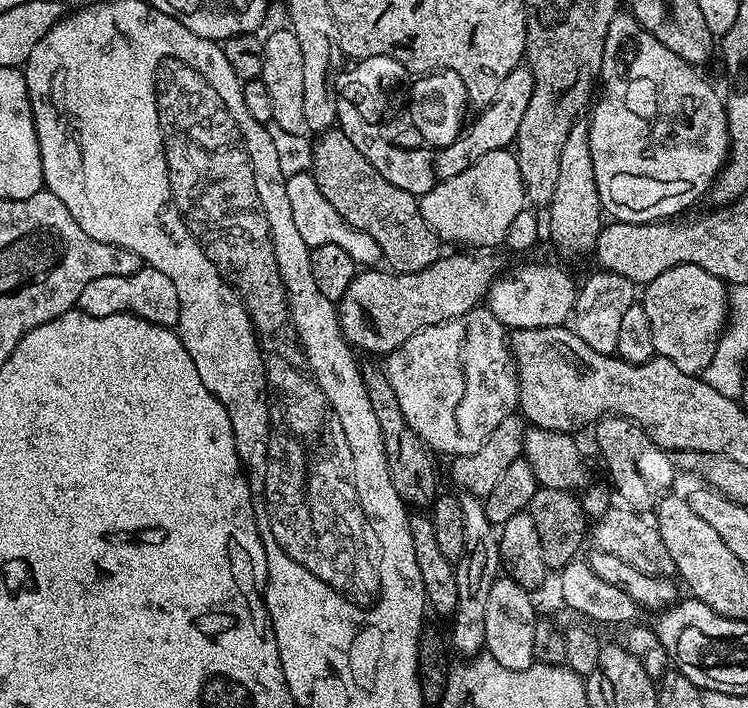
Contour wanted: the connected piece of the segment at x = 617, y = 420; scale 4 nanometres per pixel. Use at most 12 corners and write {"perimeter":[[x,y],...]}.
{"perimeter":[[595,421],[607,479],[625,505],[655,509],[673,457],[640,424]]}

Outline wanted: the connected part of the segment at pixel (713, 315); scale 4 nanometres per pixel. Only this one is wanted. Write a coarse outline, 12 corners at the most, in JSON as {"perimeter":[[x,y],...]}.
{"perimeter":[[693,264],[651,280],[656,355],[703,373],[724,332],[725,281]]}

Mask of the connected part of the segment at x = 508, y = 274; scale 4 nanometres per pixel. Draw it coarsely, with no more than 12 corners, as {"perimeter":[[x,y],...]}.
{"perimeter":[[552,264],[505,271],[486,306],[505,329],[558,328],[577,281]]}

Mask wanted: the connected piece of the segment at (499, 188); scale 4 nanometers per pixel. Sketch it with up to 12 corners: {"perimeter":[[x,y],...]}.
{"perimeter":[[515,151],[419,197],[445,245],[492,250],[526,206]]}

